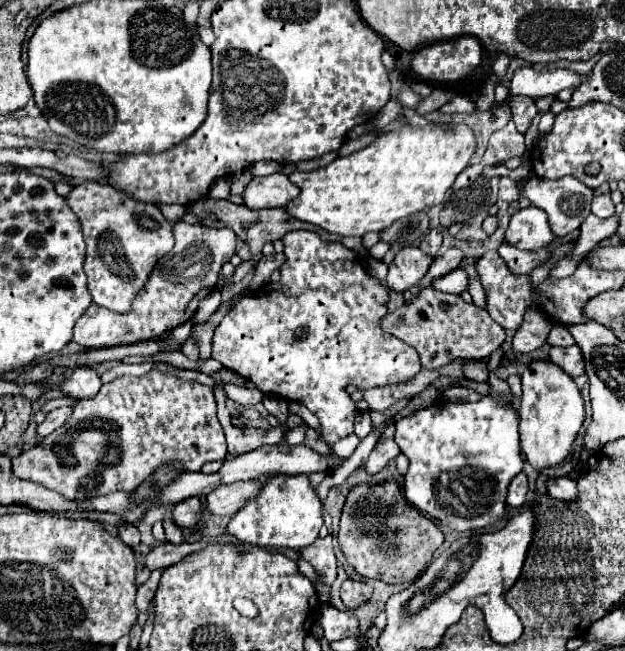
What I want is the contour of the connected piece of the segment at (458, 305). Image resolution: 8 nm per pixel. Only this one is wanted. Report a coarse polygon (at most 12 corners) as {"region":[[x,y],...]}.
{"region":[[423,288],[381,326],[421,366],[487,358],[505,330],[485,308]]}

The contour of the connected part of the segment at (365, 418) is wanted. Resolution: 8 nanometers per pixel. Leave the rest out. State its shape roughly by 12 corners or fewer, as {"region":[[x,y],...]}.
{"region":[[359,412],[355,420],[355,434],[365,438],[373,430],[367,412]]}

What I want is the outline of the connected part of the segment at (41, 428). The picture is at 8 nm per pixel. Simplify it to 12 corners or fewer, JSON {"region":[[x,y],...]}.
{"region":[[55,408],[37,426],[37,436],[49,436],[63,426],[73,408]]}

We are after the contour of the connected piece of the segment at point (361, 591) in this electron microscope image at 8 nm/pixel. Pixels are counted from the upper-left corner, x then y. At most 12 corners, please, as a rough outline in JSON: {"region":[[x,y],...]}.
{"region":[[345,580],[341,600],[347,610],[365,604],[373,594],[367,582]]}

